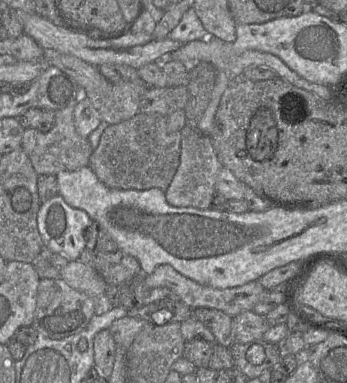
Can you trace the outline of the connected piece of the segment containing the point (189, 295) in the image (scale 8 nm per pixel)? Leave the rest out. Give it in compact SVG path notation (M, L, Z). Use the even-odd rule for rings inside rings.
M169 264L160 265L153 273L146 275L145 283L150 289L157 287L166 287L171 289L179 296L181 302L192 309L216 309L223 311L230 317L235 317L242 312L253 310L255 305L261 300L263 293L266 291L266 289L258 281L252 281L241 286L226 289L218 289L201 285L194 280L183 276Z

